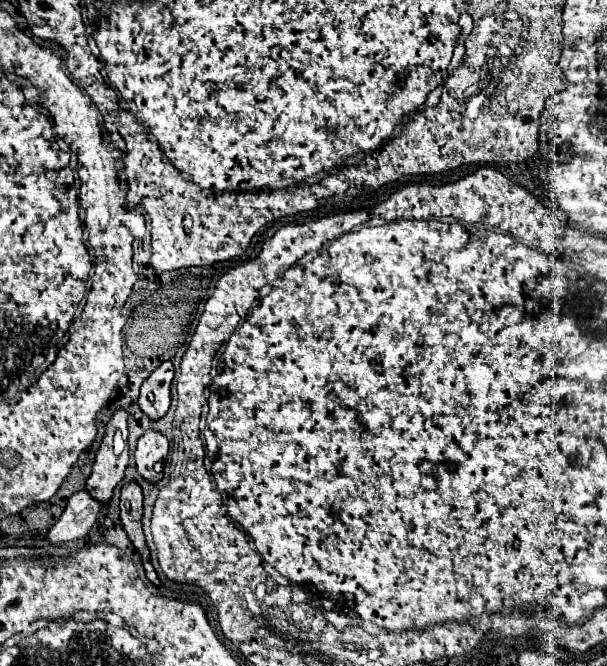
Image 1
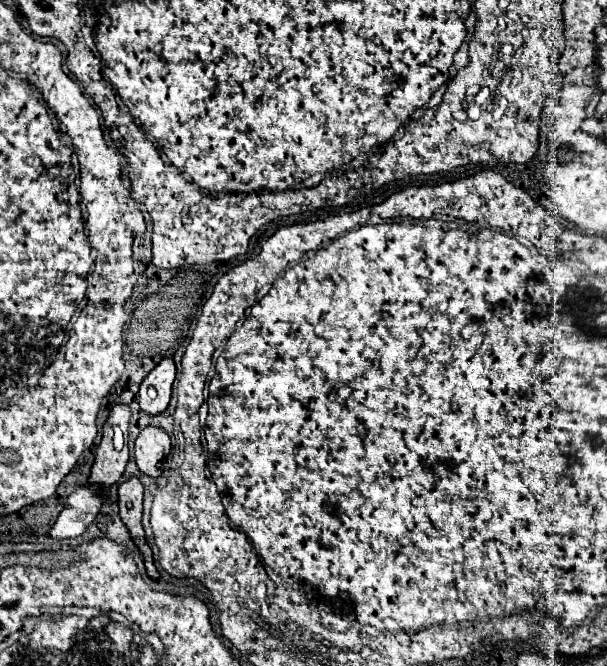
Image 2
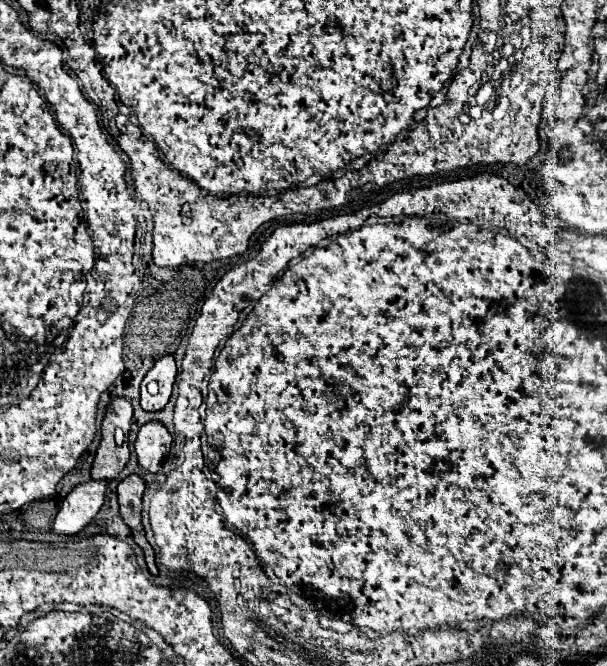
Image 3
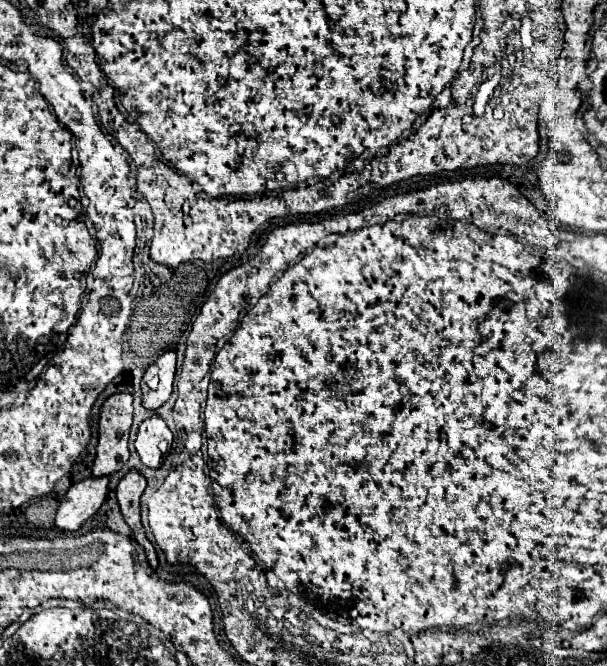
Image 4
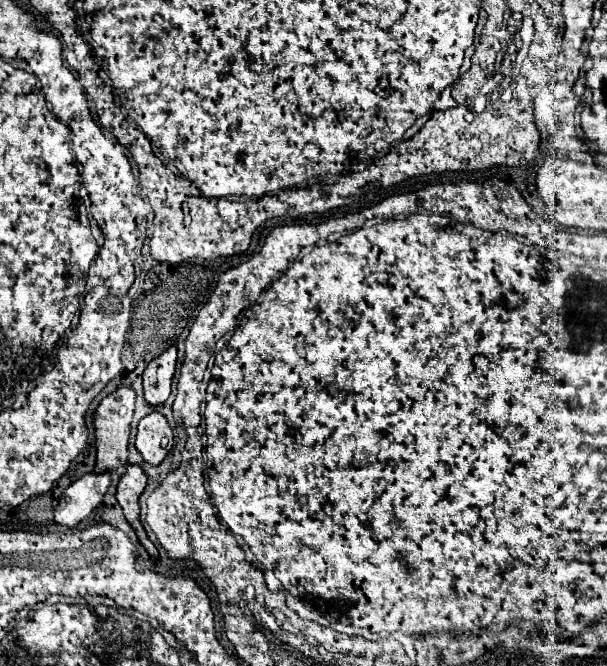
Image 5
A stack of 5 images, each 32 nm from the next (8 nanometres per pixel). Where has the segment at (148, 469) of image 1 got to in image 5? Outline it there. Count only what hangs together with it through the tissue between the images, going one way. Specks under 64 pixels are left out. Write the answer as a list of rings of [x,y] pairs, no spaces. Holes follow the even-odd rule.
[[[150,412],[138,424],[136,448],[150,464],[160,464],[172,448],[172,430],[160,412]]]

